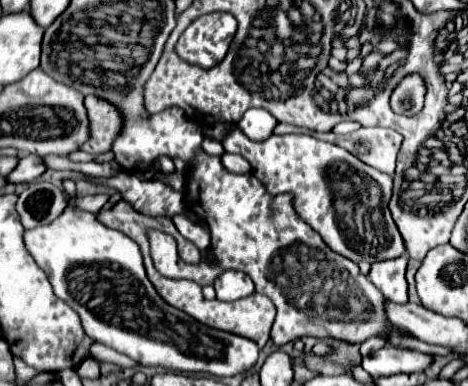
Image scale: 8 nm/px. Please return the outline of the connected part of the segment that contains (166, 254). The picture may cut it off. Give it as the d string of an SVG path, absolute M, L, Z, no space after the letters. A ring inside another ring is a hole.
M200 151L188 173L186 203L210 229L212 243L206 249L206 257L196 265L184 263L170 235L148 229L156 269L164 277L192 279L200 285L212 285L220 273L230 269L246 273L254 281L256 293L270 297L278 309L270 333L274 345L280 347L296 337L332 337L344 341L342 335L346 335L346 343L364 343L376 333L382 333L384 341L388 341L390 333L398 331L396 325L390 325L388 317L384 317L386 297L380 289L360 273L356 263L334 253L322 237L296 215L288 195L274 197L256 177L228 173L220 157L210 157Z

